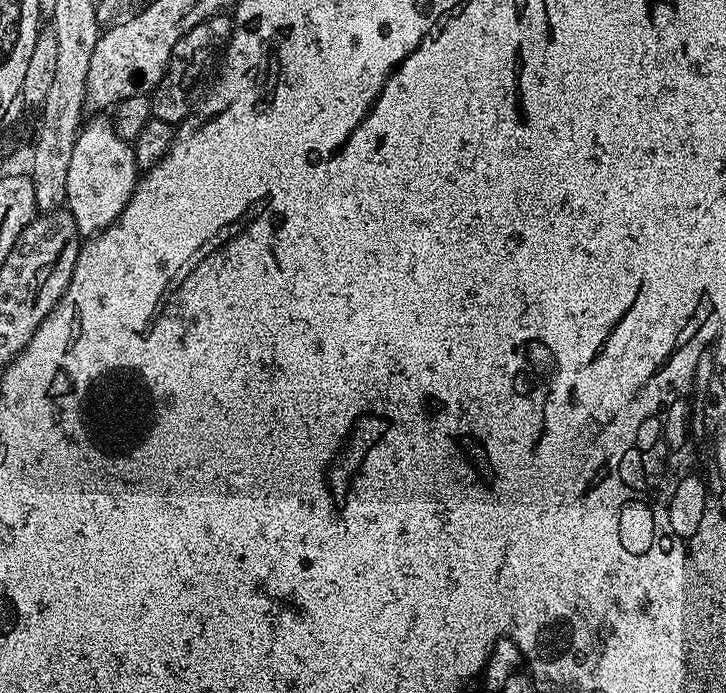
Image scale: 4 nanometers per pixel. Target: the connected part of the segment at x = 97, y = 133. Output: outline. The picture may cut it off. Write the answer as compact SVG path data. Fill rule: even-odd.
M104 114L87 121L80 129L80 137L74 142L74 154L70 158L70 170L66 173L66 208L71 212L81 237L91 238L106 229L126 210L136 189L138 169L133 145L116 133L116 125Z

